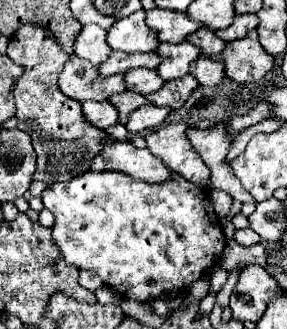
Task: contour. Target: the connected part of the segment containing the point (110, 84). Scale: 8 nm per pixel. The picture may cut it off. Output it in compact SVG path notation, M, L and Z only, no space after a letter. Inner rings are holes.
M71 54L69 62L65 64L59 76L59 90L67 98L77 102L103 102L111 94L119 94L125 90L123 76L125 74L115 74L105 80L97 80L97 66L91 66L87 60L81 60L79 56Z

